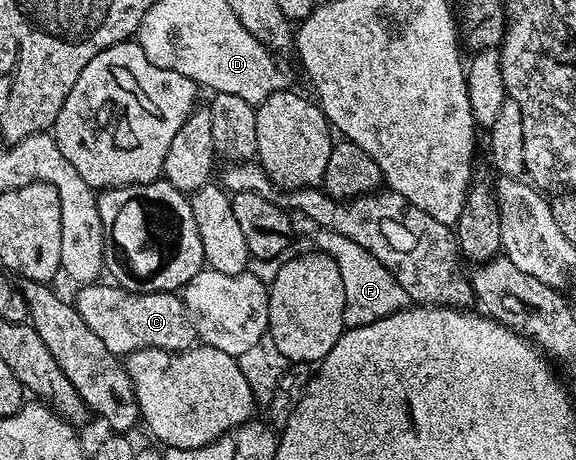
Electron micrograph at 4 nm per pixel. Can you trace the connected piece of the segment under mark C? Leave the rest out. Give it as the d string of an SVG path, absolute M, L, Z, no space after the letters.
M95 281L79 286L78 296L72 299L74 308L80 313L84 325L108 345L113 355L125 357L145 347L155 347L161 351L189 351L195 346L196 336L186 306L177 294L161 291L160 293L136 293L127 291L113 282Z

